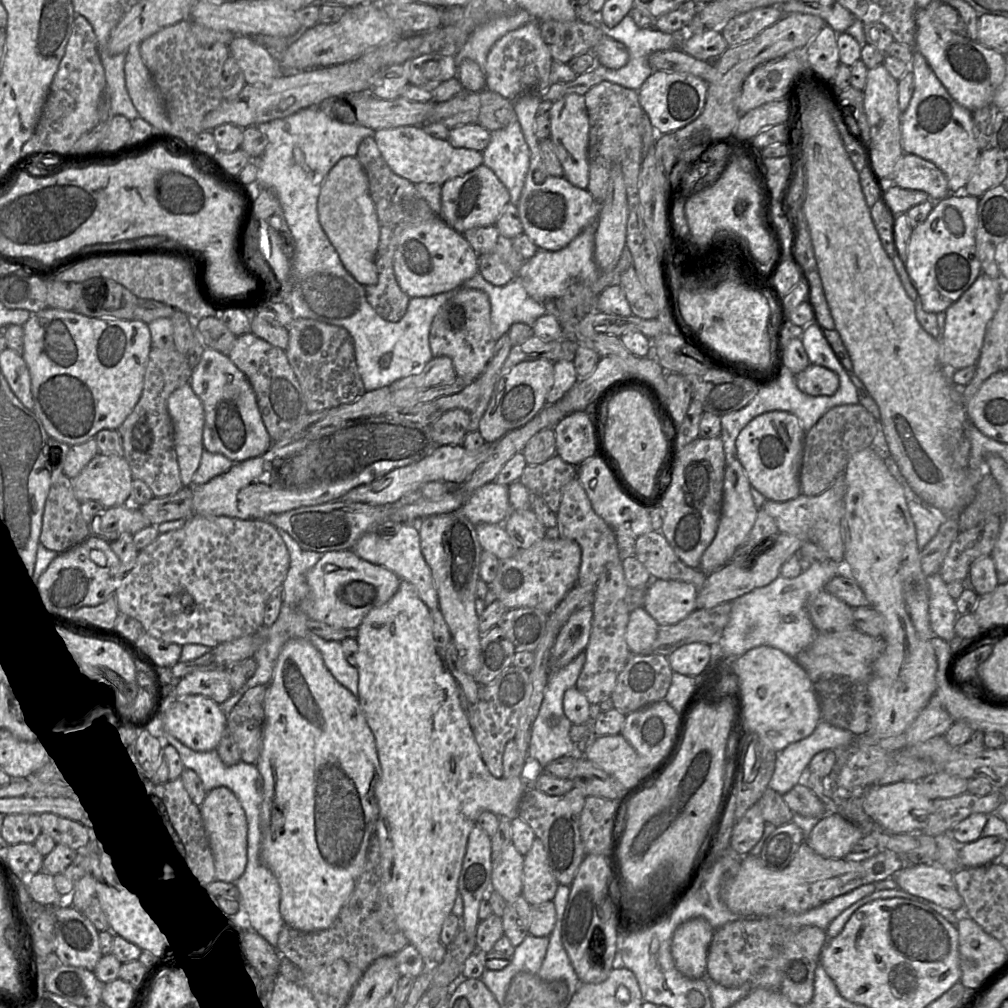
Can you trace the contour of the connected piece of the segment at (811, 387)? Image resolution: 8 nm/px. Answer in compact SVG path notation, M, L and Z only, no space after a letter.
M810 364L795 375L799 390L811 396L832 396L839 388L838 375L823 366Z

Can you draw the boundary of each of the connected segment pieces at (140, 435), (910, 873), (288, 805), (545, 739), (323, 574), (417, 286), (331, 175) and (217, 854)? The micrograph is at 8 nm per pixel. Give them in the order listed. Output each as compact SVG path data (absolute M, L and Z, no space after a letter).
M174 345L151 348L141 397L117 429L122 440L123 457L130 467L133 479L142 480L156 498L172 495L183 487L167 401L175 390L190 383L191 376L192 369L186 355L179 353Z
M937 864L905 865L894 875L894 880L910 894L962 913L964 900L957 891L953 873Z
M291 638L282 646L272 678L267 685L264 713L261 752L256 764L262 777L260 862L274 874L278 881L279 911L284 923L303 932L325 930L335 922L341 908L351 896L366 863L370 837L376 834L375 826L379 809L375 797L375 784L380 776L380 763L374 735L367 724L358 698L335 679L325 666L321 653L304 638Z
M584 651L579 653L569 664L559 670L552 670L544 690L544 697L538 715L532 727L528 756L537 760L542 769L558 758L575 753L575 743L569 732L573 725L563 709L563 697L566 690L576 687L577 679L586 660Z
M351 549L325 552L306 579L309 594L298 609L311 620L347 630L358 628L372 609L390 601L401 581L390 570L361 559Z
M437 216L401 233L394 254L394 273L399 287L410 298L434 296L455 289L479 273L478 255L462 233Z
M355 156L340 159L329 171L318 198L318 217L329 241L337 251L345 269L363 286L374 285L378 281L375 255L379 244L377 212L369 194L367 175Z
M227 787L213 788L199 805L204 829L214 859L214 876L236 881L247 864L248 824L245 811L236 795Z

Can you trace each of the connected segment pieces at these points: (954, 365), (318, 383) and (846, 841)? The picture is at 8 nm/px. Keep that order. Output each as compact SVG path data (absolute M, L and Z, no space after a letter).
M981 273L961 297L945 311L945 327L940 338L941 363L949 372L976 366L986 328L998 309L1003 291L1004 286L1000 280L994 280Z
M294 318L288 334L285 353L302 388L309 413L349 404L366 393L357 368L354 342L345 328L312 319Z
M827 813L804 842L823 857L841 859L863 836L863 831L842 815Z

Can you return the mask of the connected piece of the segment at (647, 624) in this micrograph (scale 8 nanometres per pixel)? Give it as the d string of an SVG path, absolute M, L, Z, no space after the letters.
M643 607L634 609L626 628L626 642L631 654L649 654L658 630L659 624Z

